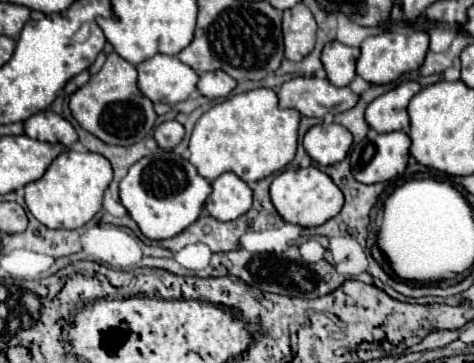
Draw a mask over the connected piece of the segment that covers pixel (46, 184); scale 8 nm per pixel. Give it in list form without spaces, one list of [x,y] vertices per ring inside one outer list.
[[[64,149],[46,169],[46,173],[24,187],[26,207],[28,211],[50,229],[78,229],[86,225],[102,207],[104,191],[112,181],[110,161],[98,153],[78,153],[72,149]]]

